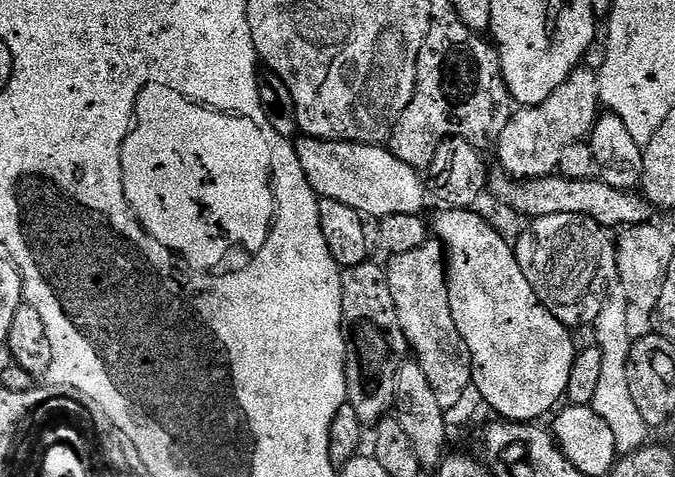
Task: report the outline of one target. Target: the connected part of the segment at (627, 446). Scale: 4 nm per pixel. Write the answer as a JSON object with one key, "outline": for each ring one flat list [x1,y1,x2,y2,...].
{"outline":[[623,294,609,295,608,300,602,306,602,314,598,314,594,325,596,331,595,347,602,354,602,375,598,381,598,391,594,393,591,408,596,411,598,418,610,426,614,434,617,453,627,454,637,452,639,448,649,443,650,429,646,418,638,411,638,405,630,394,630,378,628,377,628,359,634,343,632,328,628,325,628,312,630,305,628,297]]}

